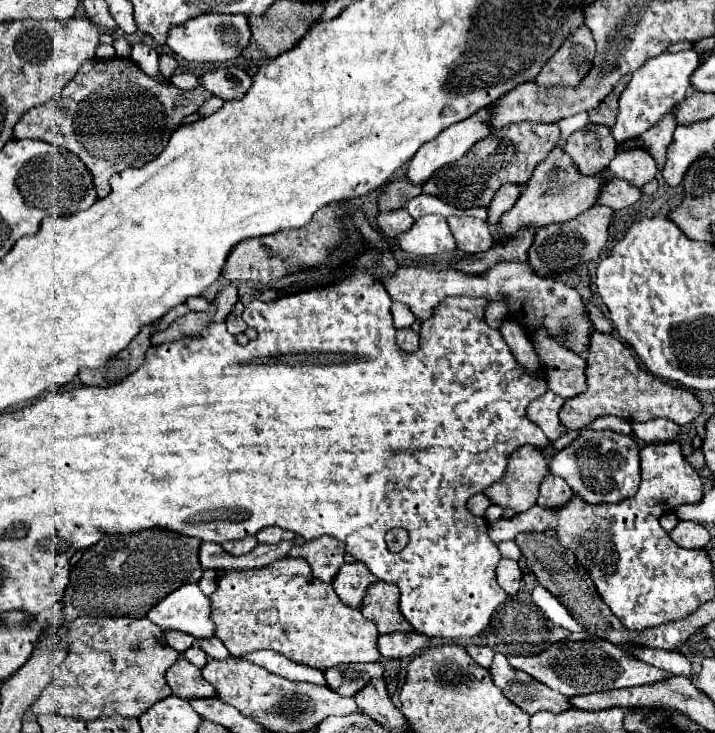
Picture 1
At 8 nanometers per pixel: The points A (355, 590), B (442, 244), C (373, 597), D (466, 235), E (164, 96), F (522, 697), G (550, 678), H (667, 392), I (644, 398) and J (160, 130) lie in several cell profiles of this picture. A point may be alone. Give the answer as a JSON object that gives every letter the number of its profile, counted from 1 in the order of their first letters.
{"A":1,"B":2,"C":3,"D":4,"E":5,"F":6,"G":7,"H":8,"I":8,"J":5}

